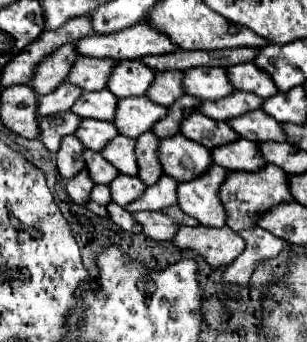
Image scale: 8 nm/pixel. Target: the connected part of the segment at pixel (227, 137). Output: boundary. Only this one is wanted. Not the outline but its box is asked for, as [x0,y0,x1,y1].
[182,113,240,149]

